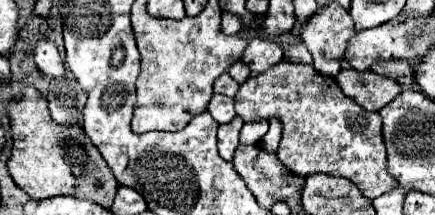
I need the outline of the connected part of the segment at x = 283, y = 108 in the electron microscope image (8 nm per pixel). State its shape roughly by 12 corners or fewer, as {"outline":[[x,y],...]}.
{"outline":[[312,65],[240,85],[236,115],[278,117],[278,159],[376,199],[382,119]]}

